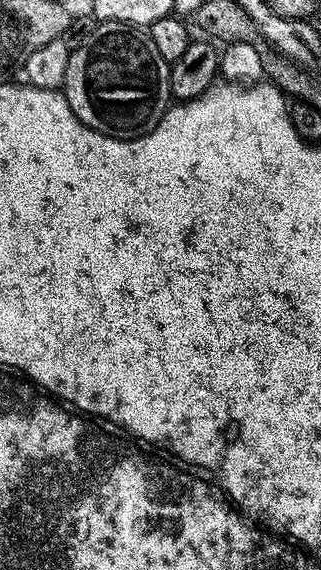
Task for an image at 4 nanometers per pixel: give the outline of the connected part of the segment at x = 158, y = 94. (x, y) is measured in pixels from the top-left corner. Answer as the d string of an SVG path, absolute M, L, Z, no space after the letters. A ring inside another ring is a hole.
M100 23L85 37L84 43L71 48L62 93L70 109L74 109L78 121L90 129L103 135L113 135L115 139L137 139L153 131L170 106L172 90L168 84L169 66L158 49L154 49L147 34L124 23Z

